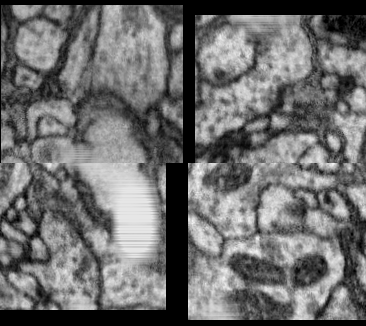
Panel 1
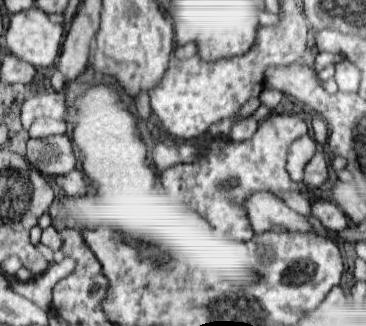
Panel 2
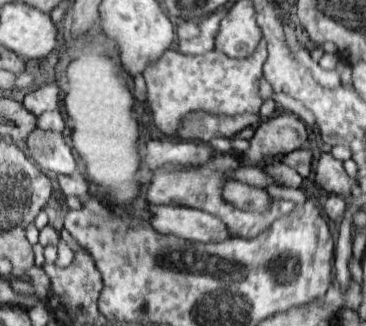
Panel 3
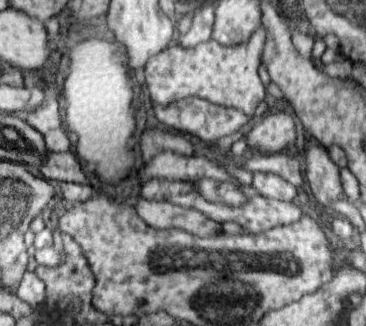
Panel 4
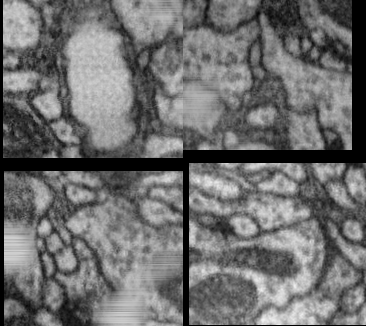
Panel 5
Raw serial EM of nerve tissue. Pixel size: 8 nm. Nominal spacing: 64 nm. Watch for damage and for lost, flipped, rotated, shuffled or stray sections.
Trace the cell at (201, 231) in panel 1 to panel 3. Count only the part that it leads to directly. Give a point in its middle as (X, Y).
(172, 220)

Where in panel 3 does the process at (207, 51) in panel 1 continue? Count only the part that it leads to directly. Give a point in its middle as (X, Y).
(239, 37)

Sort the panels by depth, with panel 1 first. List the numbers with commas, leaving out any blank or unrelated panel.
1, 2, 3, 4, 5

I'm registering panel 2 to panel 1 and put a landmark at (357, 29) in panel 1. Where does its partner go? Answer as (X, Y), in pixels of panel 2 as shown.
(350, 10)

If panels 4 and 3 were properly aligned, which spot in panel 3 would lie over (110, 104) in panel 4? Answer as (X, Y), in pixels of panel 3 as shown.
(110, 106)

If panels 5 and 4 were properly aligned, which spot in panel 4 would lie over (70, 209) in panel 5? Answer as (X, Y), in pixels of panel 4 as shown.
(63, 206)

